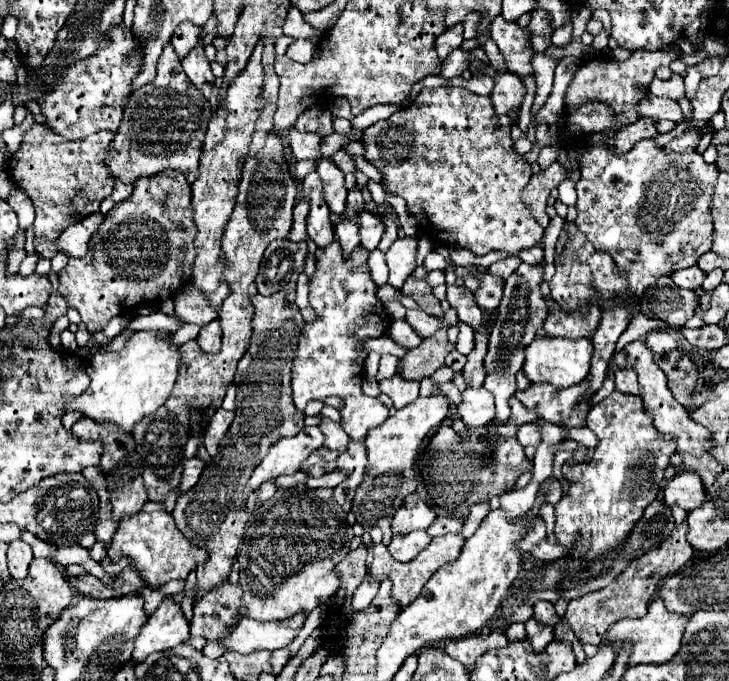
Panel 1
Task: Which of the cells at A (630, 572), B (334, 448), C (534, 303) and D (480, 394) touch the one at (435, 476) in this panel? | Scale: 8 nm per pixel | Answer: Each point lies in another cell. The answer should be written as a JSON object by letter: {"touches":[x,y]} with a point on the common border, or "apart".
{"A":"apart","B":"apart","C":{"touches":[509,413]},"D":{"touches":[477,427]}}

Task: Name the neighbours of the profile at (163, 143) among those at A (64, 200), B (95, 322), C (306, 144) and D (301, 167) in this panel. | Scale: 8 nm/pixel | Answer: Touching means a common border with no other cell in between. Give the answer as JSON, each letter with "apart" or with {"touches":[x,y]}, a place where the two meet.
{"A":{"touches":[107,158]},"B":{"touches":[165,171]},"C":"apart","D":"apart"}

